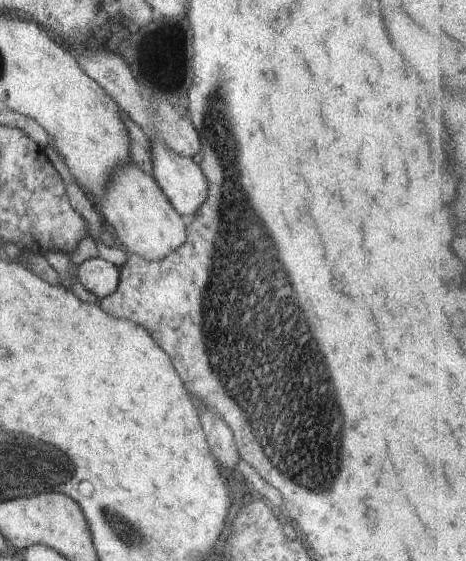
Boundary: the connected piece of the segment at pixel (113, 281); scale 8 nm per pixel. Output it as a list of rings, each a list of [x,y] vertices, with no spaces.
[[[100,257],[82,262],[76,270],[79,282],[87,292],[98,296],[99,300],[111,296],[119,284],[120,269]]]

